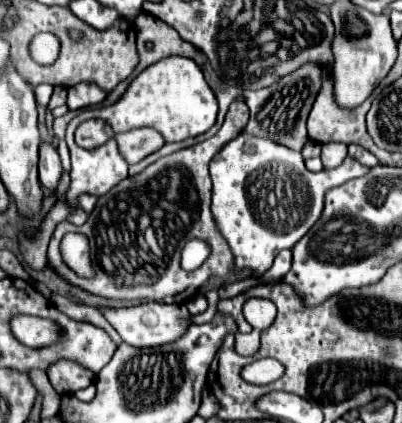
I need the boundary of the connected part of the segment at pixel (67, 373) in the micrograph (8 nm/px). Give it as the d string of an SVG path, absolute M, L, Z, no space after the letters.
M67 358L53 362L47 368L47 376L49 376L51 386L59 394L73 394L81 388L87 388L95 380L95 374L91 370L85 370L79 362L67 360Z

